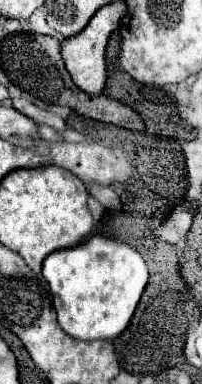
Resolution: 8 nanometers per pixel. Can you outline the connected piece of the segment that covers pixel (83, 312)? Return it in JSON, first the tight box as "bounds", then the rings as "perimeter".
{"bounds":[42,234,148,340],"perimeter":[[[94,234],[76,250],[56,250],[44,260],[42,276],[48,280],[58,324],[78,340],[114,340],[128,326],[148,282],[142,254],[126,242]]]}

